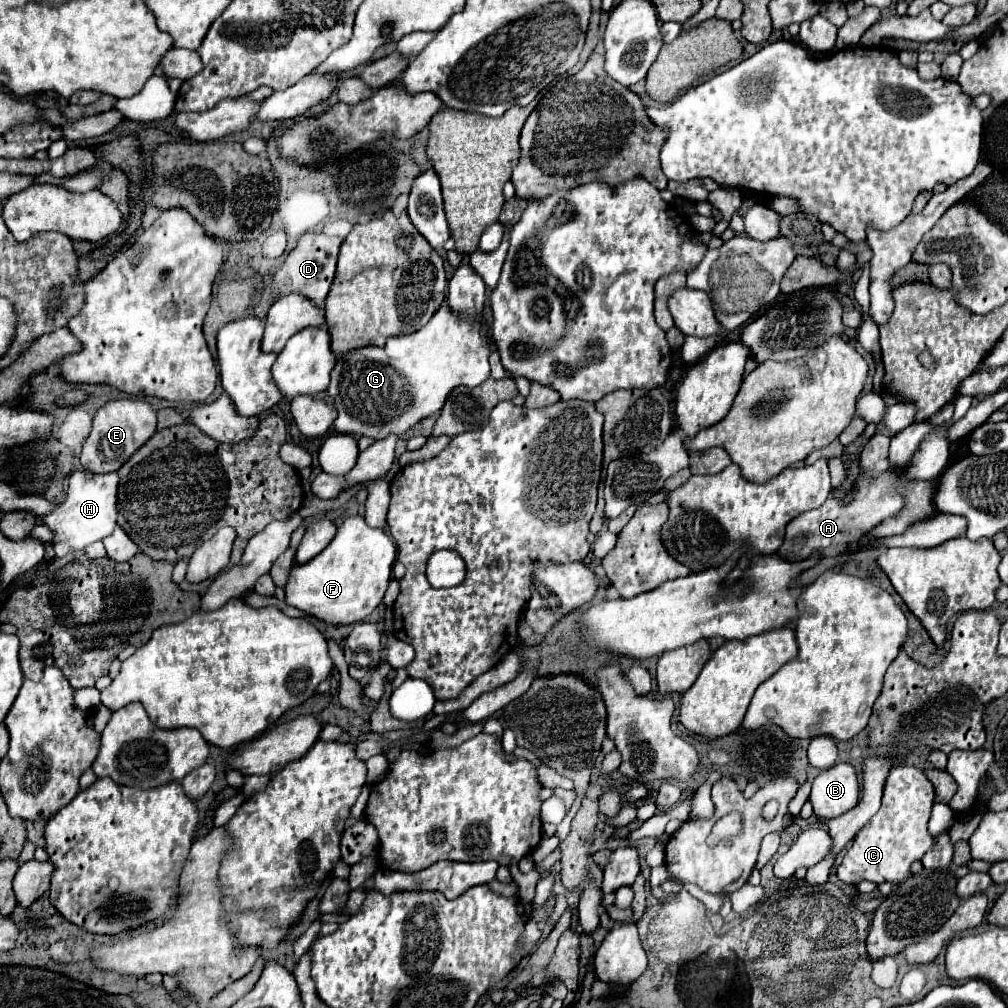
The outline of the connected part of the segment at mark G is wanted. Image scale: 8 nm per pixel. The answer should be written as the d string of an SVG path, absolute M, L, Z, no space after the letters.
M446 304L434 314L434 318L420 328L416 334L388 338L384 348L366 346L342 354L332 370L332 380L328 386L328 394L334 398L338 408L338 418L334 422L336 432L352 434L352 436L370 436L374 440L386 438L386 434L402 436L420 420L442 410L450 392L458 386L478 386L490 376L490 346L486 334L482 334L486 326L486 318L462 318L462 314L454 314Z

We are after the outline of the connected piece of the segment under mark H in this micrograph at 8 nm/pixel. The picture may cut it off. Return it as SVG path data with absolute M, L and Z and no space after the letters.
M84 470L74 472L70 476L66 500L58 504L54 512L40 518L40 522L46 524L56 534L56 540L66 540L74 550L82 550L88 544L110 536L118 526L118 482L120 478L116 472L110 474L92 474Z

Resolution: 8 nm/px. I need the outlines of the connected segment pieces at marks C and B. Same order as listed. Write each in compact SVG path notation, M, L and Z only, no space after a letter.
M892 768L884 786L882 806L852 840L842 864L838 866L838 878L846 884L856 884L862 880L870 880L874 884L904 882L910 876L912 862L920 860L932 848L932 836L928 832L932 802L934 786L920 768Z
M840 762L820 772L812 782L810 802L814 814L822 818L836 818L848 812L858 802L858 778L850 764Z

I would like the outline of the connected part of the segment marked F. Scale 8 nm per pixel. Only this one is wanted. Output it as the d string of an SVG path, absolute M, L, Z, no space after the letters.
M350 516L338 528L338 534L326 550L310 562L294 564L290 568L286 604L332 626L362 622L382 602L394 560L396 546L392 538L380 528L370 528L362 516Z

